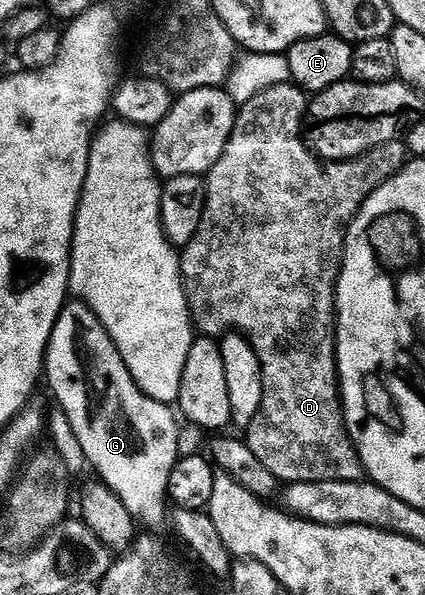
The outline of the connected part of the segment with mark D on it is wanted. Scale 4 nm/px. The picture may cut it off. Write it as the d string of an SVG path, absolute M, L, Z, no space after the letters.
M293 81L278 83L266 87L258 95L247 102L243 102L237 111L232 128L232 136L224 148L224 156L216 160L209 174L204 178L206 203L204 216L200 220L200 228L196 228L196 236L184 247L181 247L182 260L182 285L186 287L187 299L195 303L206 302L206 322L212 329L226 330L235 326L235 331L241 332L249 338L254 347L256 356L260 360L262 369L262 383L264 396L260 404L260 412L254 417L253 422L244 430L246 446L255 453L255 456L278 478L279 483L291 484L296 482L316 481L363 481L364 471L358 450L350 439L350 429L346 427L346 412L342 408L342 391L338 380L338 347L336 345L336 307L338 305L338 275L342 272L342 256L346 249L346 231L354 217L361 210L369 194L381 186L387 178L402 169L408 158L408 151L401 141L389 142L369 154L353 158L347 162L323 161L311 152L306 145L304 137L303 120L308 114L308 94L301 86Z

